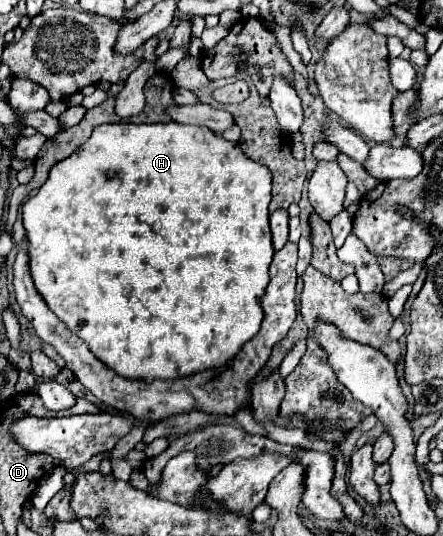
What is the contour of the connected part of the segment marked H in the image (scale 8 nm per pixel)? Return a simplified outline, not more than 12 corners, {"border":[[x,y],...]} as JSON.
{"border":[[103,124],[23,204],[49,310],[131,380],[259,332],[271,172]]}

